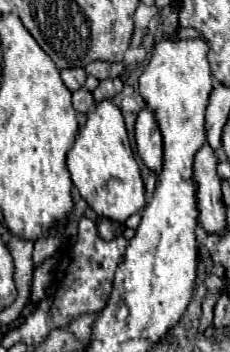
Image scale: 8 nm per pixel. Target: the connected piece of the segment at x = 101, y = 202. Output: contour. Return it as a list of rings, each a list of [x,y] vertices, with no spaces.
[[[101,101],[93,111],[87,113],[87,123],[83,129],[79,129],[75,145],[67,153],[67,169],[73,185],[81,189],[81,197],[101,217],[125,223],[145,205],[145,187],[127,139],[123,115],[111,101]]]

